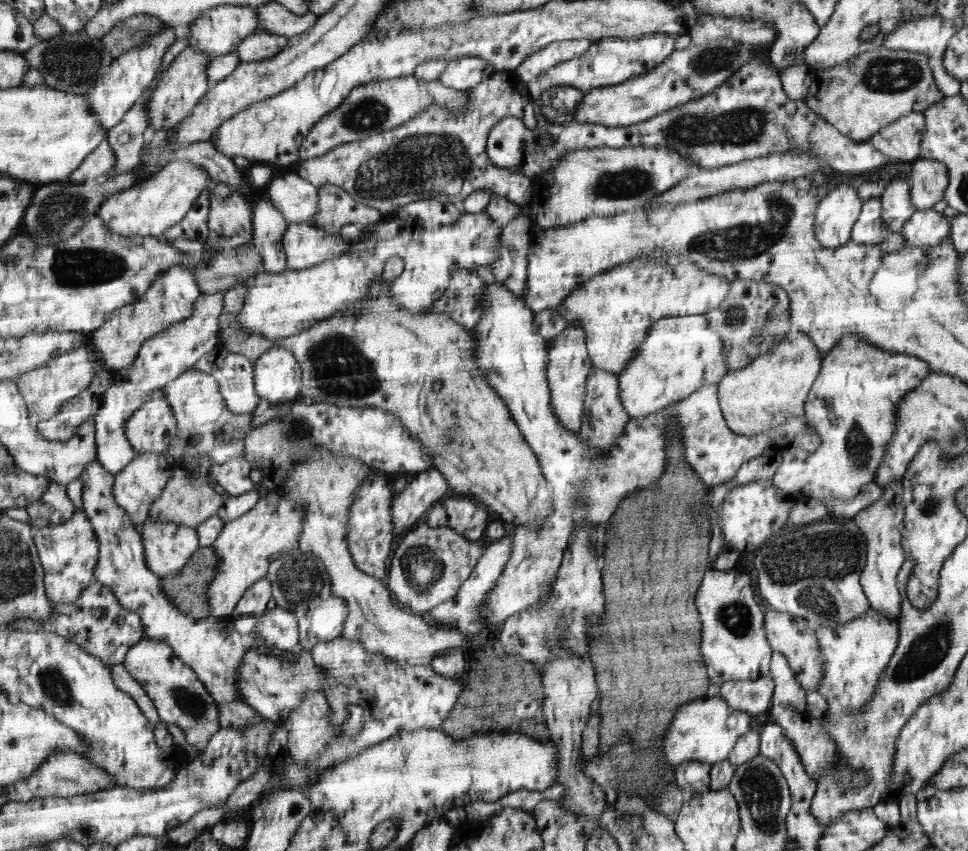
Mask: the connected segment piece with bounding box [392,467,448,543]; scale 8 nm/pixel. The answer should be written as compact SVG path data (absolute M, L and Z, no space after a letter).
M430 467L416 473L411 483L406 484L400 493L393 492L392 516L394 543L420 520L422 514L432 510L432 504L448 492L445 475L438 469Z

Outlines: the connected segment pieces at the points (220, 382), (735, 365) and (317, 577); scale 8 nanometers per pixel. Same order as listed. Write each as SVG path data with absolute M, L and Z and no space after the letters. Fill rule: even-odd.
M227 351L205 355L194 368L210 374L234 413L252 415L263 403L256 390L256 365L248 357Z
M732 281L725 302L706 315L727 343L725 353L729 371L748 367L762 352L768 351L770 345L774 347L780 342L780 339L774 338L786 338L786 334L793 331L790 296L785 288L772 283ZM758 333L765 336L763 344L756 343Z
M295 548L290 552L284 552L272 559L266 577L271 580L272 584L271 605L287 608L288 611L293 612L297 616L297 621L301 629L299 647L303 650L312 651L316 644L326 643L341 637L348 609L344 599L333 597L328 592L328 589L331 587L329 576L327 575L324 563L315 554L302 552L299 548Z

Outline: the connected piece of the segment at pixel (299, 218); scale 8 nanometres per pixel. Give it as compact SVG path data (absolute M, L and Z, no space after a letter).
M279 171L264 189L288 223L309 223L320 210L320 188L297 173Z

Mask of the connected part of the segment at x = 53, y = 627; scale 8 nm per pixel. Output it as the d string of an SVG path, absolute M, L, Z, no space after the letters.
M95 578L88 588L82 592L80 598L74 602L53 602L53 615L47 620L20 619L9 623L11 627L24 630L24 632L52 632L66 642L76 644L85 649L87 653L98 657L105 665L113 668L115 664L123 662L128 649L146 639L141 618L134 612L130 612L121 606L119 600L114 596L112 589Z

